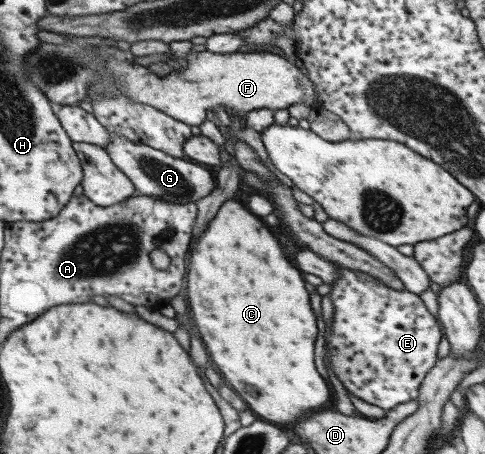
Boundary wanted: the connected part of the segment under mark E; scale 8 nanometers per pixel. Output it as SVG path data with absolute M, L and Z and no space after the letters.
M333 264L336 268L337 277L331 284L328 284L324 289L326 289L326 295L330 298L334 315L332 317L332 323L330 323L330 329L325 328L324 342L325 349L329 349L330 353L330 366L336 378L341 382L343 388L348 390L350 394L356 396L364 402L374 404L374 406L379 406L382 410L387 411L391 408L394 408L398 403L405 403L417 398L418 387L422 382L424 375L434 366L434 363L437 361L436 350L438 350L438 342L442 338L443 333L441 332L440 326L438 326L438 321L436 317L426 311L426 308L422 304L422 301L417 294L408 292L407 290L392 290L387 286L384 286L381 282L378 282L375 278L372 278L370 275L360 273L358 271L350 271L344 266L337 266Z

